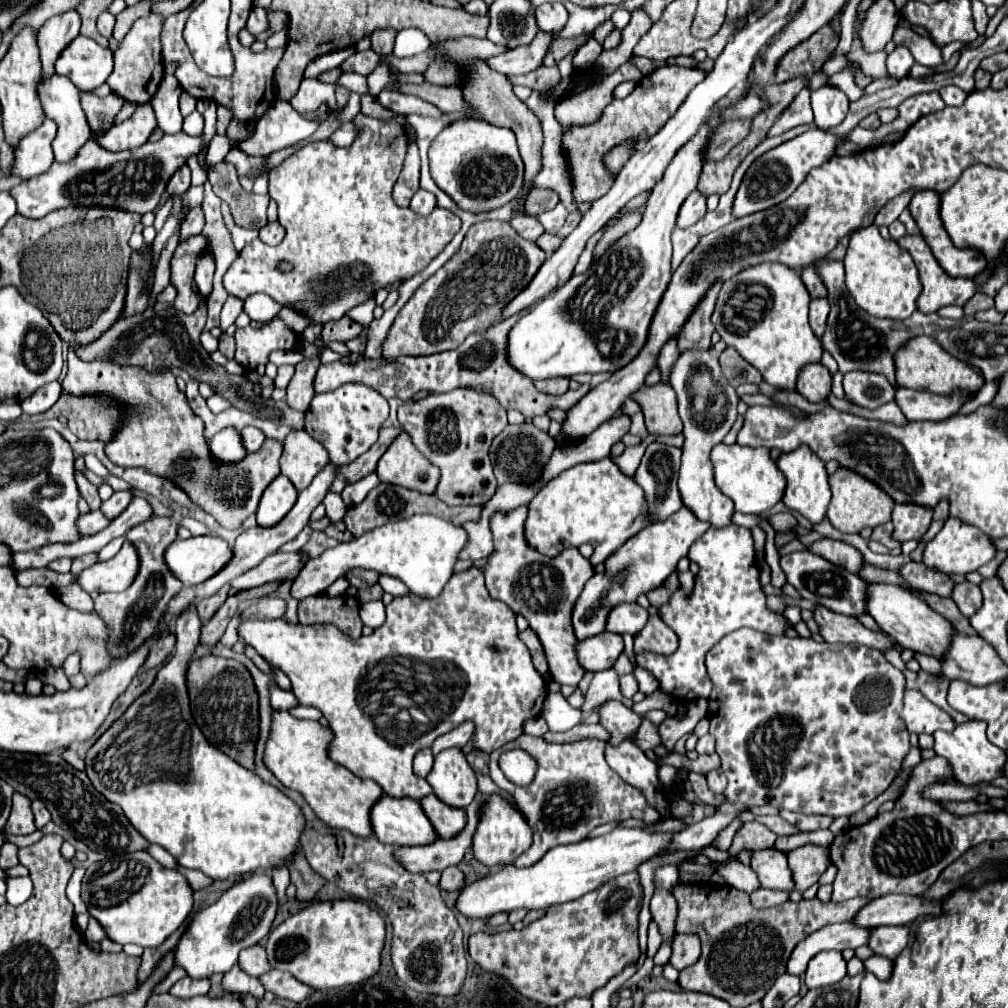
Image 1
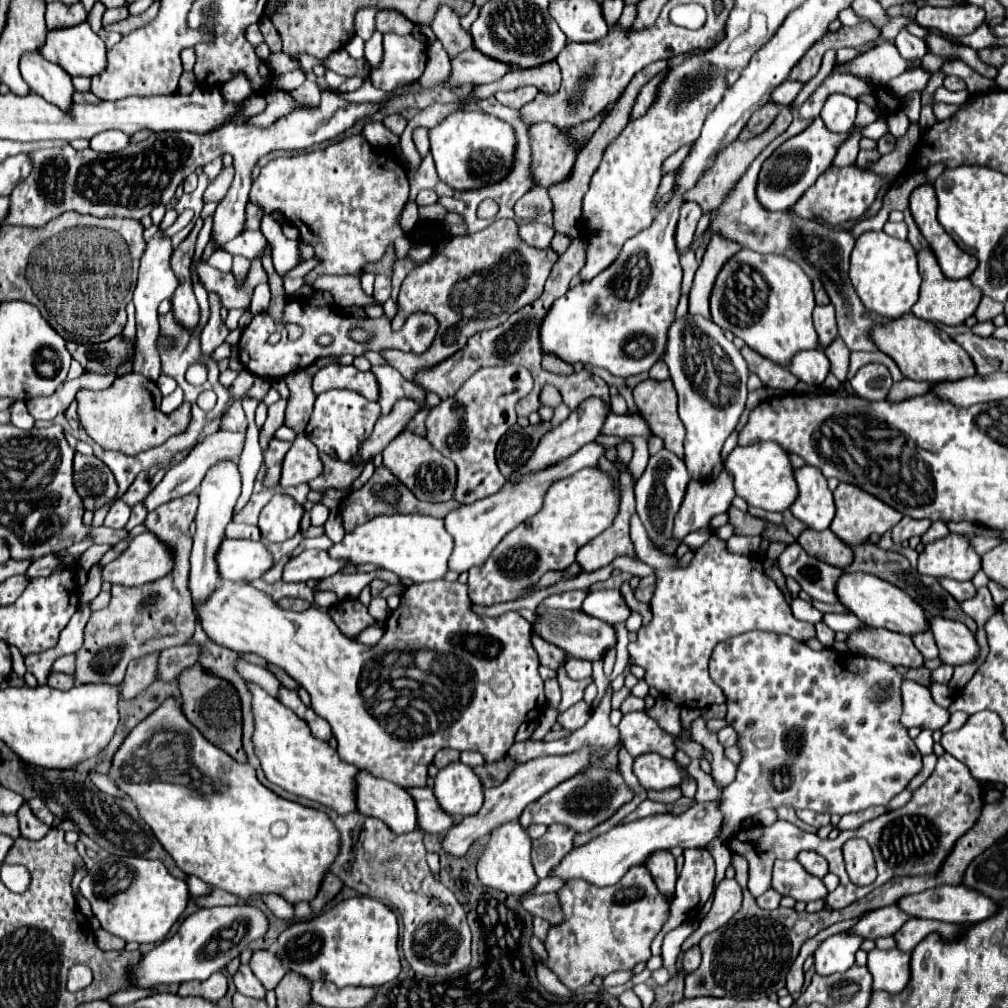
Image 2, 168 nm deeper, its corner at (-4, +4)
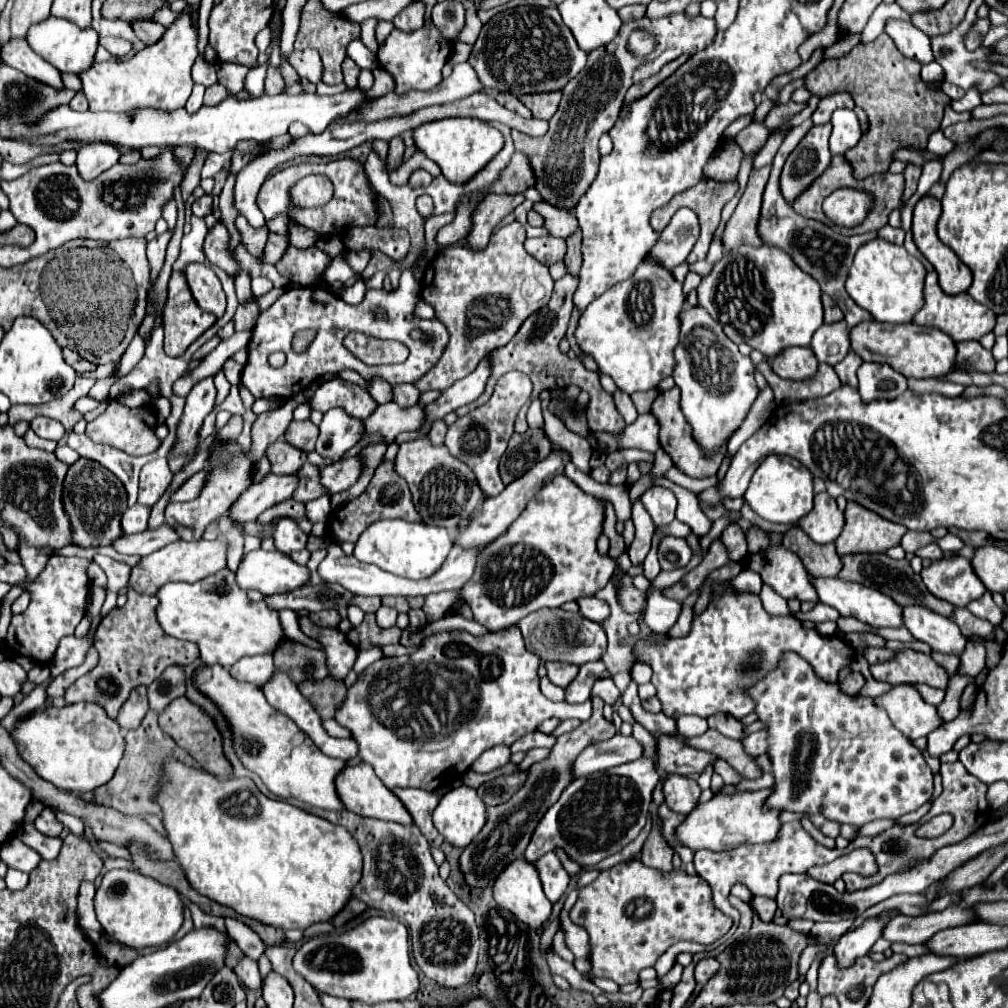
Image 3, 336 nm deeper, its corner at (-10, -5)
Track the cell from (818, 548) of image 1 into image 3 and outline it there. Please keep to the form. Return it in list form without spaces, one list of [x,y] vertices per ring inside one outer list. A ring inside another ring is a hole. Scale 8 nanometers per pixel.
[[[798,526],[784,532],[782,546],[792,550],[802,560],[810,576],[836,576],[842,568],[834,544],[816,544]]]

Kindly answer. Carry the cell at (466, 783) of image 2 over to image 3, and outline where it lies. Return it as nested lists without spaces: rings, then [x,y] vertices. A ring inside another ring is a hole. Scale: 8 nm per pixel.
[[[460,786],[460,788],[446,792],[434,810],[436,830],[444,836],[444,842],[448,842],[456,848],[466,848],[478,836],[484,822],[486,822],[486,806],[480,800],[480,796],[476,794],[476,790],[468,788],[468,786]]]

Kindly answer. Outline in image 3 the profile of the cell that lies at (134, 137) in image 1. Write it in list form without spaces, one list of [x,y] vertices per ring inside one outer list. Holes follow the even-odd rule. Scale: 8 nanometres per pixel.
[[[88,144],[78,150],[76,168],[84,180],[94,180],[100,172],[112,168],[120,158],[120,152],[108,144]]]

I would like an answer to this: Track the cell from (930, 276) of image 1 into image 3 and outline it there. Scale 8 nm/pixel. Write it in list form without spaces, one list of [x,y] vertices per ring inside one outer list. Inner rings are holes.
[[[932,270],[926,274],[924,306],[920,308],[920,312],[916,312],[912,322],[918,326],[932,326],[932,328],[944,330],[954,342],[962,342],[962,340],[980,340],[984,334],[992,332],[994,324],[996,324],[996,314],[992,310],[984,308],[982,304],[978,304],[976,300],[972,300],[972,296],[968,296],[966,292],[958,294],[958,296],[944,294],[942,288],[938,286],[938,276]]]

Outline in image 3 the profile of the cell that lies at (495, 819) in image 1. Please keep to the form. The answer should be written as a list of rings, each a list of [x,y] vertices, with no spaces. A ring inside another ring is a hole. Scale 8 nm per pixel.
[[[514,860],[508,868],[504,868],[504,872],[496,878],[494,886],[494,900],[500,908],[508,910],[514,918],[518,918],[520,922],[524,922],[528,928],[542,928],[552,912],[552,902],[544,896],[544,890],[542,890],[542,884],[540,884],[540,878],[538,878],[538,872],[534,868],[534,864],[528,864],[526,860]]]

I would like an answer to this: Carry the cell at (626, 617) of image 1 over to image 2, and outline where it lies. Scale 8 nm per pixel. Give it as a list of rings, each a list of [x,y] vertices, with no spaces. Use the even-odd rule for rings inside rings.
[[[604,589],[604,591],[590,591],[582,603],[582,611],[602,619],[604,623],[618,625],[630,617],[630,607],[626,605],[622,593],[618,589]]]

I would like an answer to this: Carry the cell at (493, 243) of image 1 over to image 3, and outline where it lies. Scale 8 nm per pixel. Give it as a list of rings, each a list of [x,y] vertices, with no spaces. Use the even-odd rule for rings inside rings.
[[[512,222],[498,228],[484,250],[440,248],[428,264],[422,278],[422,298],[432,304],[436,318],[448,328],[450,342],[438,364],[416,382],[420,392],[442,392],[468,376],[488,352],[506,346],[530,314],[548,304],[554,280],[548,266],[524,250],[524,240],[524,226]]]

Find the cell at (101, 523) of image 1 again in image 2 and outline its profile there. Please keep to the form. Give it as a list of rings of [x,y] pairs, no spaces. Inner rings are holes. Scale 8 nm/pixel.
[[[116,499],[116,503],[112,505],[112,509],[108,511],[108,515],[104,519],[104,527],[124,529],[128,517],[130,517],[130,507],[126,503],[122,503],[122,499]]]

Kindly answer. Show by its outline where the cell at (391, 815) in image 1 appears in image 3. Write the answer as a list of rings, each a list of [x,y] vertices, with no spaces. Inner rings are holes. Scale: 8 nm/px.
[[[356,764],[342,768],[342,772],[336,776],[336,790],[338,798],[344,804],[346,810],[356,812],[358,816],[368,816],[368,818],[378,818],[378,820],[390,820],[398,824],[412,824],[410,814],[404,810],[404,804],[380,782],[380,778],[374,774],[374,768],[370,764]]]

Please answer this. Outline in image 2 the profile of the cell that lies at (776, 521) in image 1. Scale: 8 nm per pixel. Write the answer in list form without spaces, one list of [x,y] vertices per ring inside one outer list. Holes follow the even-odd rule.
[[[730,507],[728,515],[730,515],[730,523],[736,525],[738,535],[760,535],[768,527],[766,519],[758,519],[758,517],[752,517],[750,513],[742,513],[736,507]]]

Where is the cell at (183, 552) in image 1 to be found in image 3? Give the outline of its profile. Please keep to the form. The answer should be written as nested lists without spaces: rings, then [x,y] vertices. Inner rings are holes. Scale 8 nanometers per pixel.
[[[256,550],[244,556],[236,580],[244,590],[254,588],[262,594],[282,594],[306,586],[310,570],[278,550]]]

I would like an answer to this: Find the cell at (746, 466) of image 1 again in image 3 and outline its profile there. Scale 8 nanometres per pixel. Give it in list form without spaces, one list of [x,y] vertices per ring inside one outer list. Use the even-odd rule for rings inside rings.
[[[772,454],[764,458],[762,464],[756,468],[750,486],[744,494],[744,500],[764,520],[780,522],[780,524],[796,524],[812,510],[812,498],[814,498],[812,484],[814,484],[814,476],[798,460],[790,456]]]

